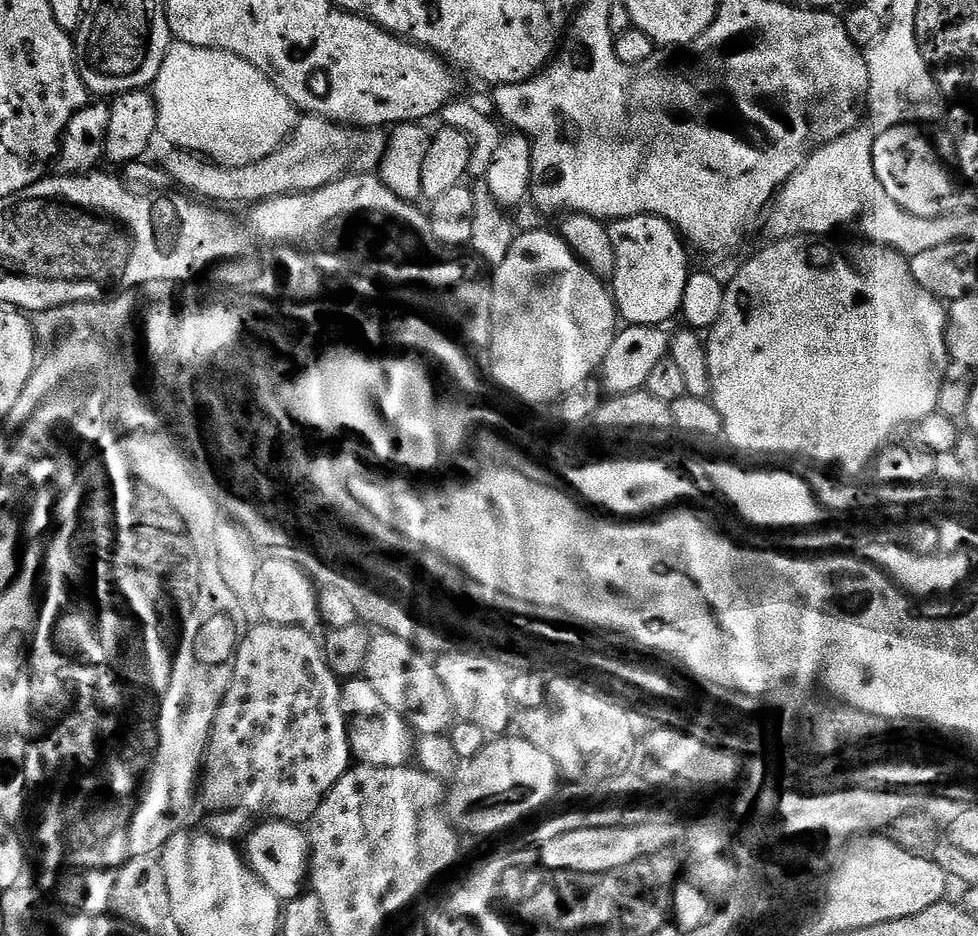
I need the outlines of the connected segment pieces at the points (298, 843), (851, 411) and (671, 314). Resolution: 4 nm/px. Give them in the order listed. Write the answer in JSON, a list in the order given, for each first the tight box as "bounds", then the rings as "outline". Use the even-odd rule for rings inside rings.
[{"bounds":[242,820,310,902],"outline":[[[264,820],[253,827],[242,848],[243,855],[252,867],[253,874],[261,880],[282,902],[293,900],[305,891],[310,876],[310,853],[307,831],[299,824],[285,820]]]},{"bounds":[706,236,950,468],"outline":[[[792,236],[789,240],[772,240],[761,250],[757,256],[752,256],[736,273],[732,276],[732,281],[727,281],[724,290],[724,301],[722,302],[722,314],[718,318],[718,322],[710,329],[706,336],[706,347],[708,350],[708,373],[710,374],[710,390],[711,402],[718,410],[718,414],[722,418],[723,439],[728,439],[733,444],[733,449],[737,453],[744,448],[784,448],[784,452],[808,452],[808,456],[820,456],[820,460],[836,460],[836,464],[844,464],[844,468],[860,468],[860,464],[864,464],[864,460],[868,460],[869,454],[877,454],[880,448],[888,440],[891,432],[899,430],[902,423],[914,426],[916,416],[929,416],[931,412],[936,411],[936,403],[938,402],[938,386],[942,386],[942,378],[944,370],[950,363],[948,355],[948,347],[946,346],[946,330],[948,329],[948,308],[945,301],[939,300],[934,294],[930,294],[926,290],[922,290],[922,286],[918,286],[918,282],[912,273],[912,265],[909,257],[895,252],[893,248],[884,248],[880,244],[865,243],[864,248],[835,248],[832,242],[824,238],[809,238],[807,236]]]},{"bounds":[608,216,690,328],"outline":[[[631,216],[611,221],[608,233],[610,243],[614,246],[610,291],[616,301],[619,319],[628,326],[637,324],[651,328],[667,325],[667,320],[677,319],[690,267],[689,249],[674,225],[657,216]]]}]

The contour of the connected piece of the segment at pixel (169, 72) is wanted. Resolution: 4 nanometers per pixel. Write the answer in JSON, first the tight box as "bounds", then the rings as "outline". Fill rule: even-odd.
{"bounds":[150,43,298,166],"outline":[[[173,43],[168,49],[166,58],[162,62],[162,70],[158,70],[158,78],[152,84],[150,91],[152,99],[156,101],[156,130],[159,139],[172,144],[168,146],[173,149],[197,153],[222,166],[250,166],[250,162],[258,162],[258,158],[266,158],[266,154],[274,154],[274,150],[278,150],[278,146],[282,146],[292,135],[298,119],[297,108],[288,101],[286,94],[276,89],[274,82],[270,82],[266,74],[262,74],[257,68],[250,66],[250,62],[238,58],[232,52],[219,52],[213,48],[195,48],[189,44]]]}

